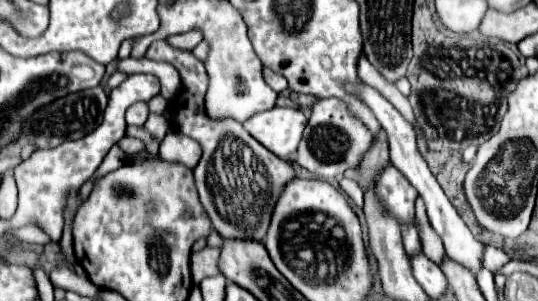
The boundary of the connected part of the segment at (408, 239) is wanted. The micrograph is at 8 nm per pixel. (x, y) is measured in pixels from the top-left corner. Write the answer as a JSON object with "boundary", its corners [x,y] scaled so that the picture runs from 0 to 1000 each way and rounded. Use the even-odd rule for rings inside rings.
{"boundary":[[[760,741],[745,748],[749,814],[758,847],[773,847],[784,837],[784,817],[773,757]]]}

